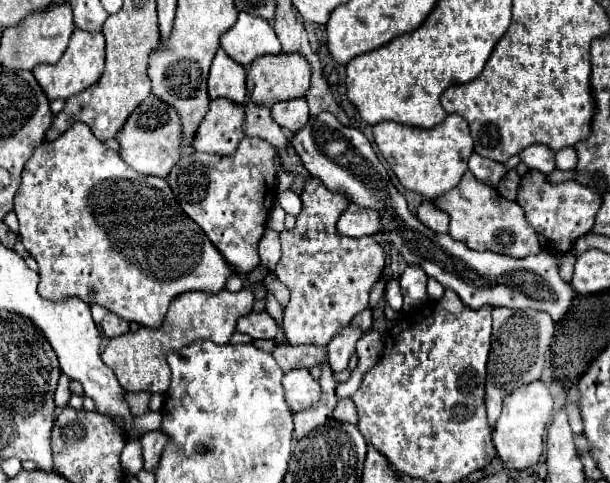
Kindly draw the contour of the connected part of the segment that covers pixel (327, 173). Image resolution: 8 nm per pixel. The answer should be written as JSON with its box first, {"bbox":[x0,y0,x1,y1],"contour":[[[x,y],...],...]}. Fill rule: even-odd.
{"bbox":[290,111,576,323],"contour":[[[322,111],[316,117],[310,117],[304,129],[294,133],[290,145],[310,175],[320,179],[330,191],[344,191],[356,205],[376,209],[382,215],[388,239],[402,253],[406,263],[420,265],[428,277],[434,277],[444,289],[452,289],[470,309],[480,309],[484,305],[534,309],[548,313],[554,323],[568,313],[576,291],[572,291],[570,281],[560,277],[554,253],[540,251],[538,255],[514,259],[500,253],[472,251],[450,235],[434,233],[408,211],[406,199],[392,185],[388,171],[376,157],[370,141],[358,129],[342,125],[332,113]]]}

